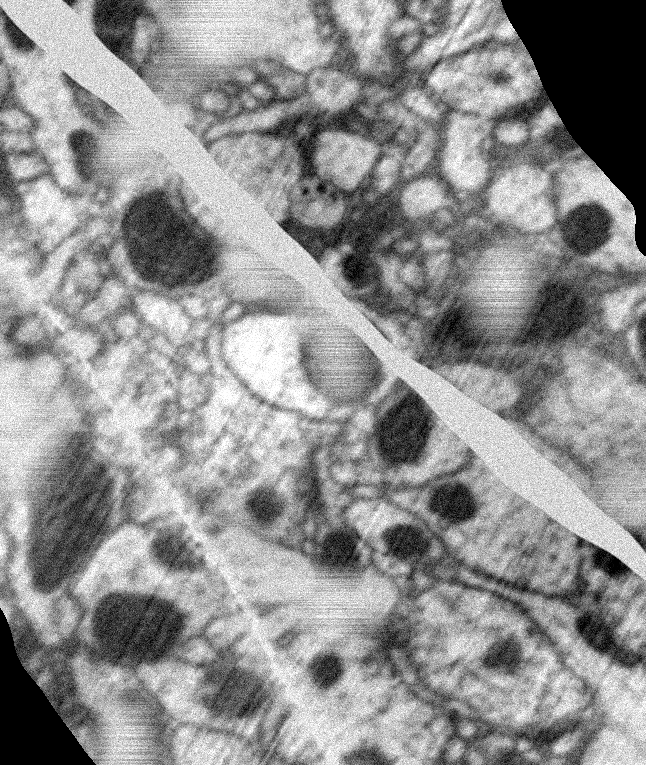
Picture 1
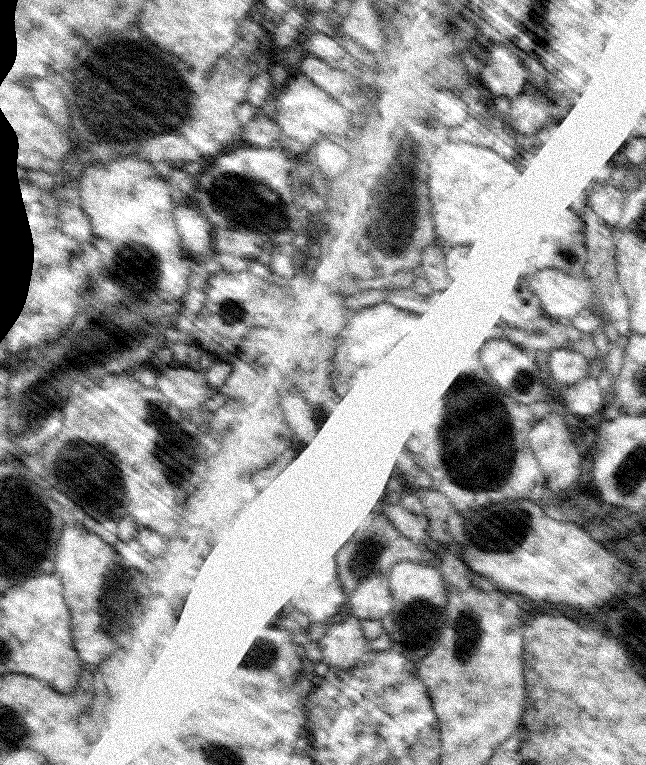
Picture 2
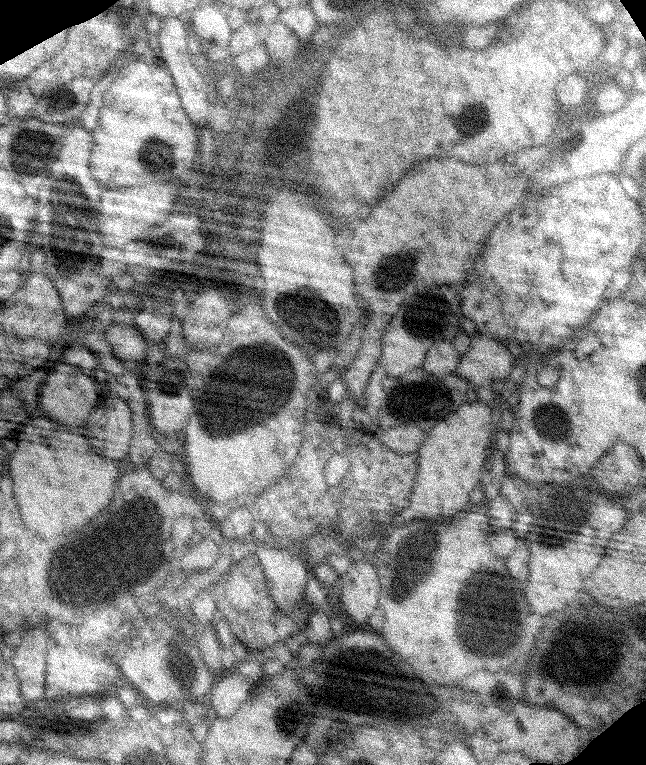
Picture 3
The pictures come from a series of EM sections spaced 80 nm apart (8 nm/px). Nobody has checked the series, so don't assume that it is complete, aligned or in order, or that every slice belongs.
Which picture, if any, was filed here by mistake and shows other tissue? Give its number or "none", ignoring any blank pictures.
none

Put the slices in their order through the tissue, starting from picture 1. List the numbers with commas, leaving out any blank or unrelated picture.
1, 3, 2

